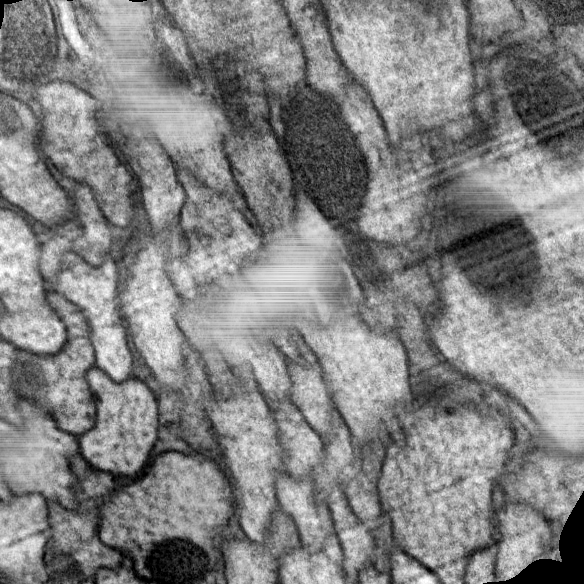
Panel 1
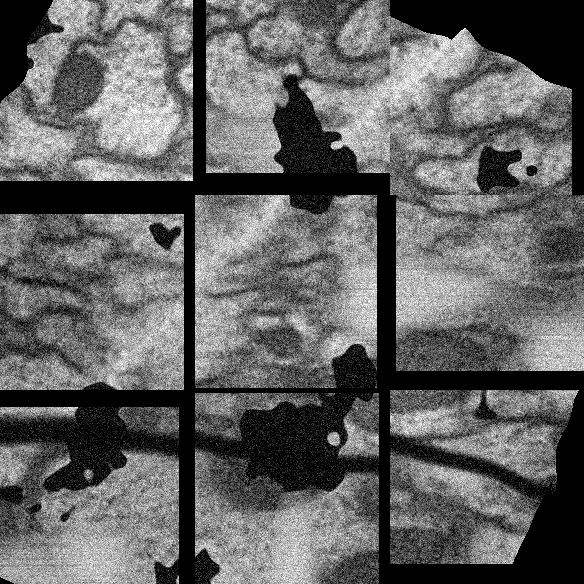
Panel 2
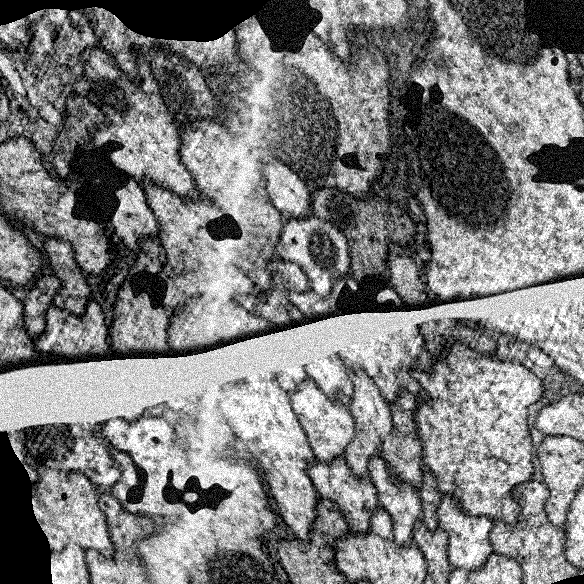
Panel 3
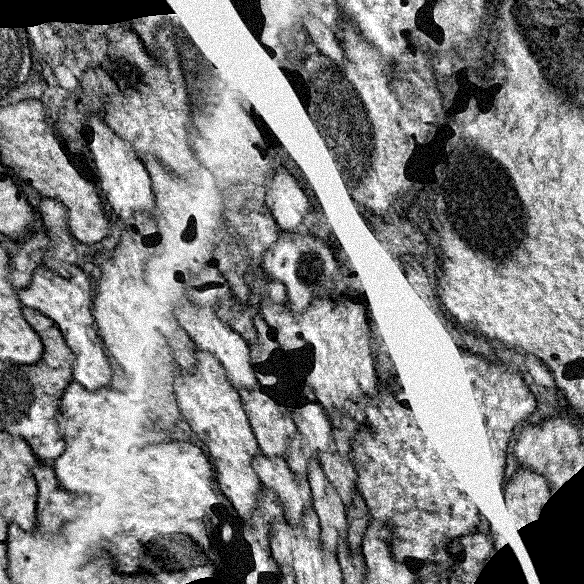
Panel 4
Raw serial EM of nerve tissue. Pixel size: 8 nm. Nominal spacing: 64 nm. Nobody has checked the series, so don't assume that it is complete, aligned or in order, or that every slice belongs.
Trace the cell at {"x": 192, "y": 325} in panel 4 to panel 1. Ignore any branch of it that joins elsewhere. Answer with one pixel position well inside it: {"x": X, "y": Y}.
{"x": 241, "y": 349}

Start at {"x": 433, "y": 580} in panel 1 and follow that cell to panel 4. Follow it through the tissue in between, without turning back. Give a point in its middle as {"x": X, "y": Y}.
{"x": 387, "y": 582}

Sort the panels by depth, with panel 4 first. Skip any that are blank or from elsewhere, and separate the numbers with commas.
4, 3, 2, 1

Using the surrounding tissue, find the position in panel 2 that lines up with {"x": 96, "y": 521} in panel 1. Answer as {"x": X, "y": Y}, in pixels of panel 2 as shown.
{"x": 146, "y": 23}

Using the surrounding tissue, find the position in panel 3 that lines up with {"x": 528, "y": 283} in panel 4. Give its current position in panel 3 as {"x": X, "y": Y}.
{"x": 510, "y": 241}

